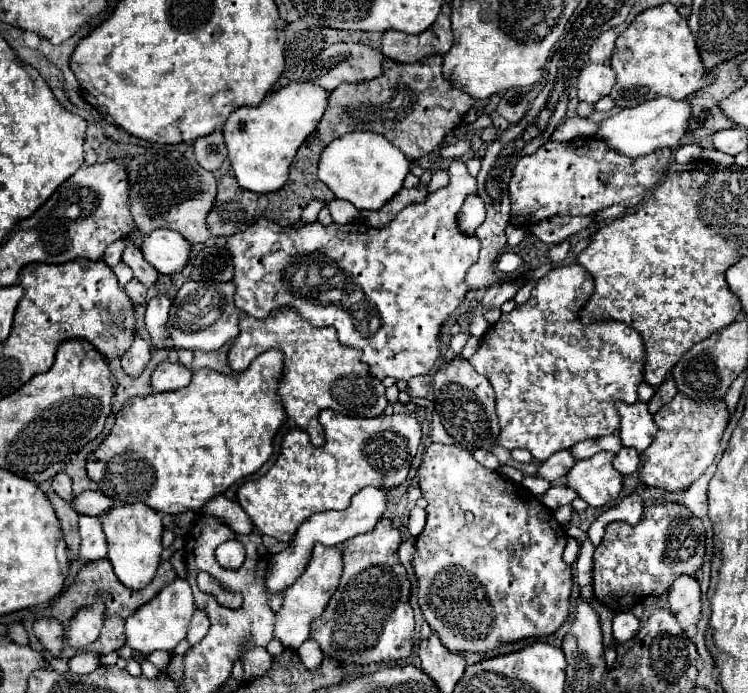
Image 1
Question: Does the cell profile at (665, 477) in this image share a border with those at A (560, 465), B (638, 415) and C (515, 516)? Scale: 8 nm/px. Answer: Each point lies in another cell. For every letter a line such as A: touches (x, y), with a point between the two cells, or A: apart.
A: apart
B: touches (654, 435)
C: apart

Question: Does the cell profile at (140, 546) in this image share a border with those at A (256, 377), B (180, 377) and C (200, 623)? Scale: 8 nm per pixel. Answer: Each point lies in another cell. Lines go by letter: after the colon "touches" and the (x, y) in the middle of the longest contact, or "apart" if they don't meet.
A: touches (143, 503)
B: apart
C: apart

